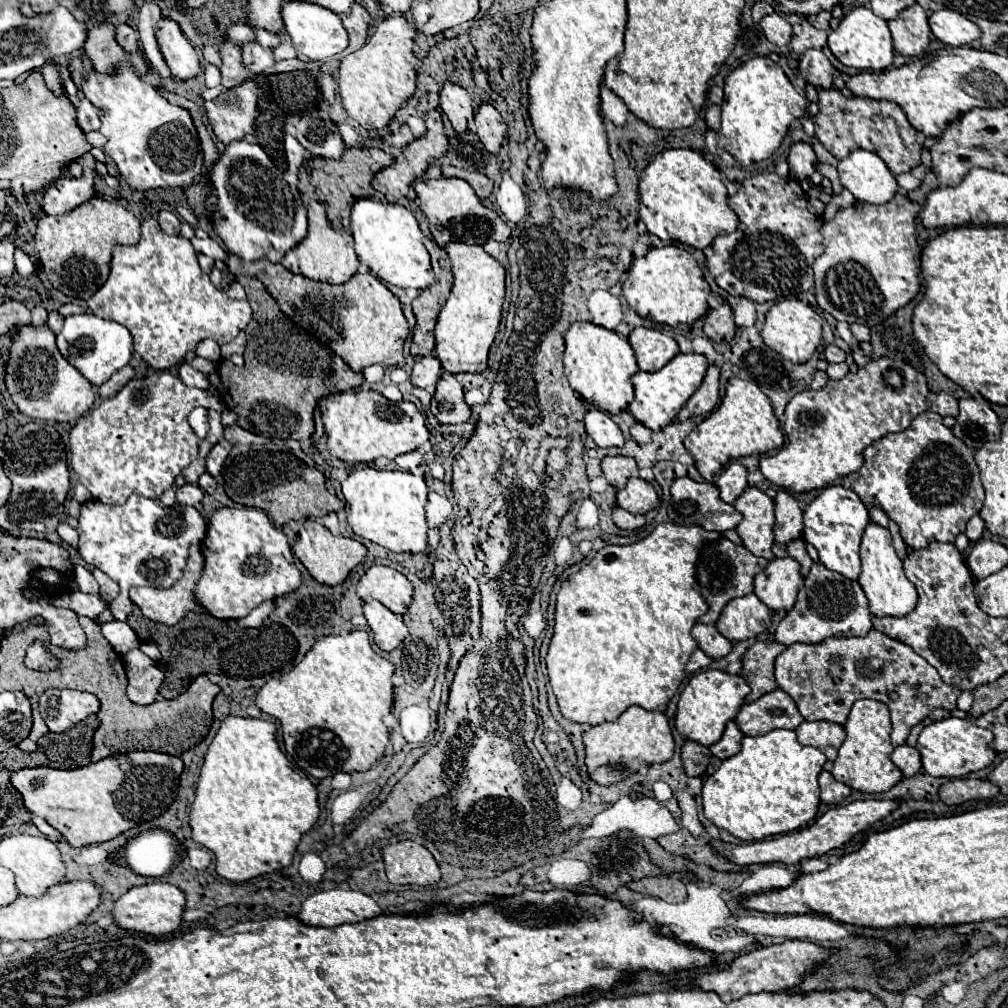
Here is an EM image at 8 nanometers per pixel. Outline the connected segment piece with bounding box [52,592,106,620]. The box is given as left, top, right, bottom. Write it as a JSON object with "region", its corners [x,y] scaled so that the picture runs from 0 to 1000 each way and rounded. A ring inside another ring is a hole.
{"region":[[[71,587],[65,591],[52,593],[52,599],[71,603],[77,611],[87,611],[91,615],[95,615],[97,609],[101,607],[101,603],[105,601],[105,597],[99,591],[89,591],[89,589],[81,589],[81,587]]]}

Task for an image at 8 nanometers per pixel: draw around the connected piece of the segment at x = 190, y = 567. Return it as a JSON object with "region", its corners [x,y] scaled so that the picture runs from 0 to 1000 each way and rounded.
{"region":[[[188,542],[183,569],[173,581],[163,585],[155,585],[153,581],[129,583],[129,595],[137,599],[145,613],[161,617],[165,621],[175,619],[187,605],[202,607],[202,603],[192,595],[192,581],[198,575],[200,563],[202,554],[198,542]]]}

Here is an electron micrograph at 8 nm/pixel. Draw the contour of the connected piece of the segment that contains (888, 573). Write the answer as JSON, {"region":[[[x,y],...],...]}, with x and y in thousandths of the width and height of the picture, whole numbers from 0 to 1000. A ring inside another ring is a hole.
{"region":[[[863,518],[857,526],[855,540],[853,540],[853,554],[855,554],[855,569],[851,573],[855,585],[859,587],[859,593],[863,597],[863,607],[867,611],[897,611],[901,609],[909,597],[911,589],[909,583],[903,579],[903,575],[897,569],[895,556],[891,554],[887,542],[885,542],[885,532],[881,524]]]}

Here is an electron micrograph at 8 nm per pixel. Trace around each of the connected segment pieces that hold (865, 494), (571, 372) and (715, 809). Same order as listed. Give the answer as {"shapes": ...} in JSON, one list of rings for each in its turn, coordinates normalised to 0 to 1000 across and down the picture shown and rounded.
{"shapes":[[[[915,409],[905,421],[891,429],[879,431],[857,446],[857,462],[845,470],[845,486],[857,500],[873,502],[883,516],[893,522],[893,530],[903,544],[917,544],[925,536],[946,538],[950,530],[958,526],[958,518],[974,506],[976,484],[972,478],[972,466],[966,456],[966,446],[956,442],[942,425],[937,423],[933,411]]],[[[575,317],[565,323],[560,339],[560,371],[565,379],[565,385],[603,411],[621,407],[629,395],[629,383],[625,375],[633,369],[631,353],[623,335],[617,335],[609,327],[603,327],[589,319]]],[[[766,724],[758,730],[740,730],[736,744],[714,758],[696,782],[698,810],[734,833],[758,833],[802,819],[813,800],[812,768],[819,750],[792,736],[788,724]]]]}

